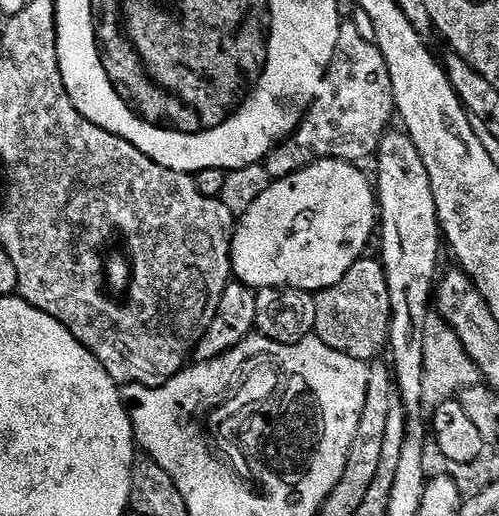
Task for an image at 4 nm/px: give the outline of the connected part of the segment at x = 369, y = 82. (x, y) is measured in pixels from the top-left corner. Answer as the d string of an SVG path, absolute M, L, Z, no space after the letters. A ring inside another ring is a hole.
M349 19L343 20L332 63L322 80L322 89L311 103L310 110L298 128L285 141L274 146L274 150L266 156L264 168L267 178L287 177L320 159L362 163L365 157L373 158L378 152L382 138L391 128L390 120L395 120L395 117L392 75L388 71L388 63L384 63L384 55L367 34L365 37Z

